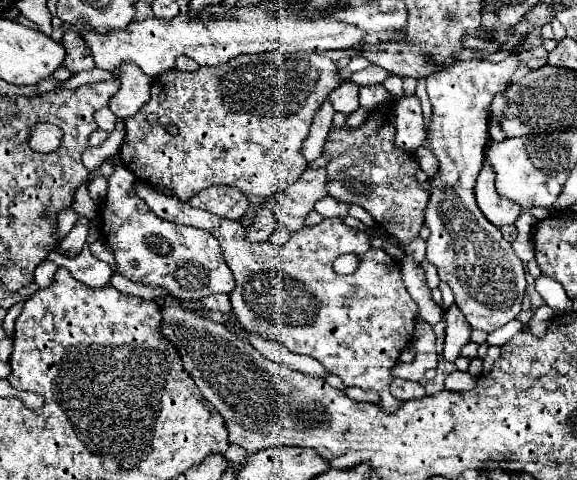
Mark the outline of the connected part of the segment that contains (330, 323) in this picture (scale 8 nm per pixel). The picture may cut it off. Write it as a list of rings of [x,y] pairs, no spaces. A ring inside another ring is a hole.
[[[137,182],[135,194],[163,220],[173,224],[185,224],[193,228],[203,228],[211,236],[219,240],[223,250],[223,258],[231,272],[235,274],[235,290],[229,294],[233,312],[237,320],[251,332],[263,336],[265,340],[279,342],[287,346],[293,354],[303,354],[319,360],[327,372],[337,374],[347,386],[359,386],[363,390],[375,390],[381,394],[379,406],[383,410],[397,410],[401,400],[395,400],[389,392],[389,384],[393,380],[391,368],[399,360],[401,350],[413,338],[413,326],[417,316],[417,304],[409,296],[403,280],[401,280],[401,264],[389,258],[381,248],[373,248],[369,238],[355,228],[349,228],[341,218],[325,218],[319,226],[303,226],[303,230],[291,234],[289,242],[283,248],[275,248],[271,242],[251,244],[243,238],[245,228],[221,216],[215,216],[205,210],[195,210],[189,202],[163,196],[155,192],[149,184]],[[341,254],[359,256],[359,266],[353,274],[341,276],[333,270],[333,260]]]

